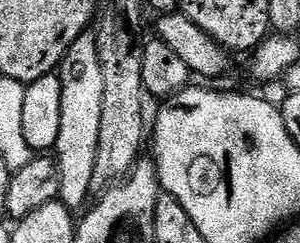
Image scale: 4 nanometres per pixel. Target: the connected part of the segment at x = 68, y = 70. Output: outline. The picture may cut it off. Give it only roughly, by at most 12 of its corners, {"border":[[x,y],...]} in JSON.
{"border":[[95,33],[60,61],[59,201],[92,190],[106,93]]}

